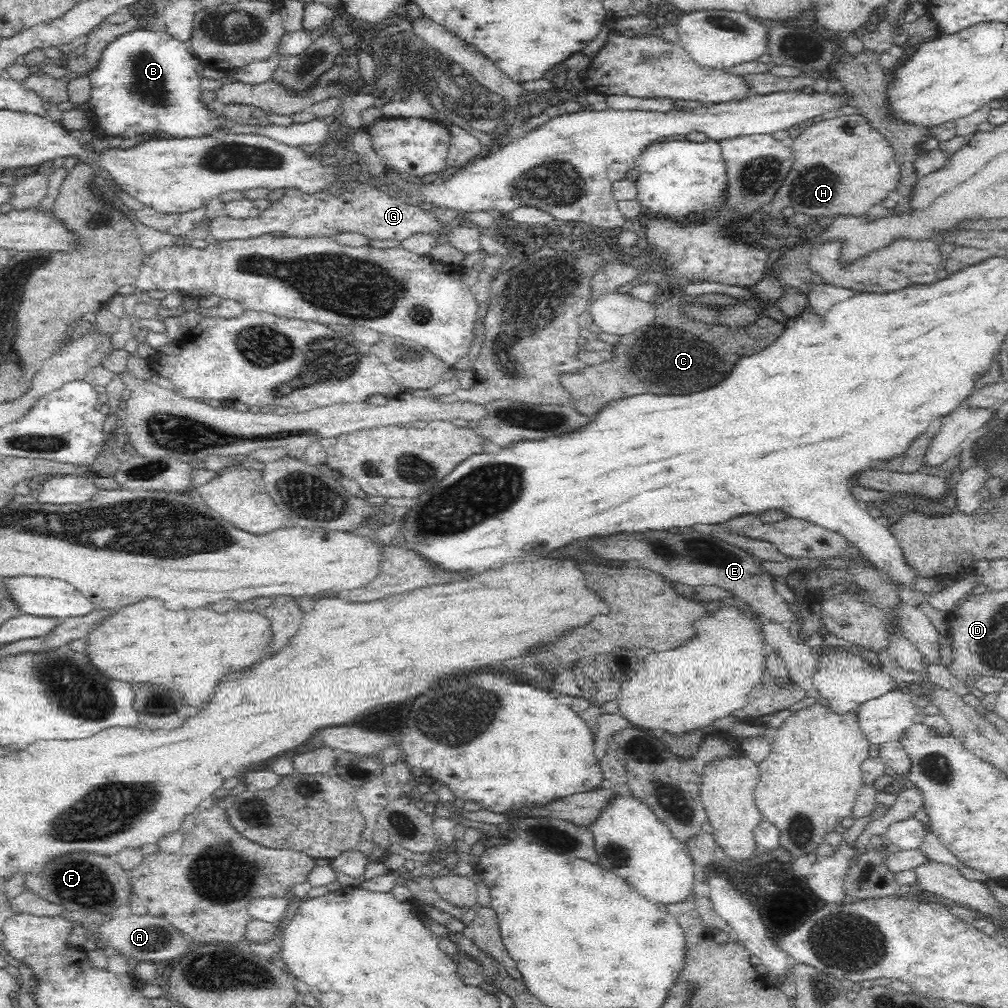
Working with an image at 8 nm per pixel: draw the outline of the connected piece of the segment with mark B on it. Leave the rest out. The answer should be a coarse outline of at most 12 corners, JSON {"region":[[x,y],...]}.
{"region":[[122,34],[90,73],[97,135],[224,128],[188,43]]}

